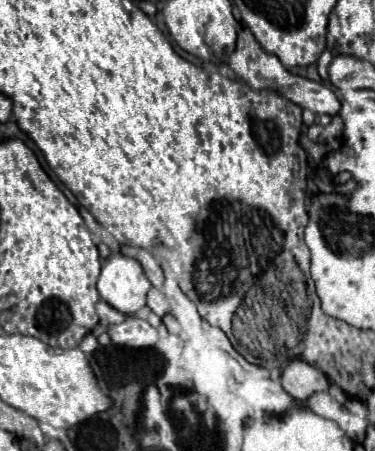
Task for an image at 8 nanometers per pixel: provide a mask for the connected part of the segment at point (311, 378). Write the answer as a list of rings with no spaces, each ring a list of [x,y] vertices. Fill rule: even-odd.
[[[294,359],[282,371],[282,387],[300,403],[306,403],[310,395],[328,391],[328,379],[314,365]]]

